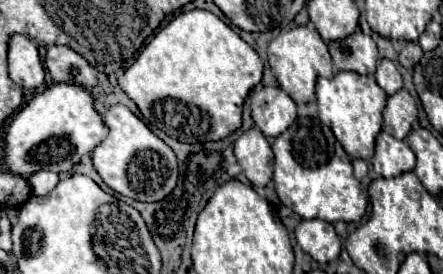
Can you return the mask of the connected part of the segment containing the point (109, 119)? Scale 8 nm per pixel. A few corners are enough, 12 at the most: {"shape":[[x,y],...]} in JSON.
{"shape":[[124,105],[92,163],[112,191],[162,201],[174,151]]}

